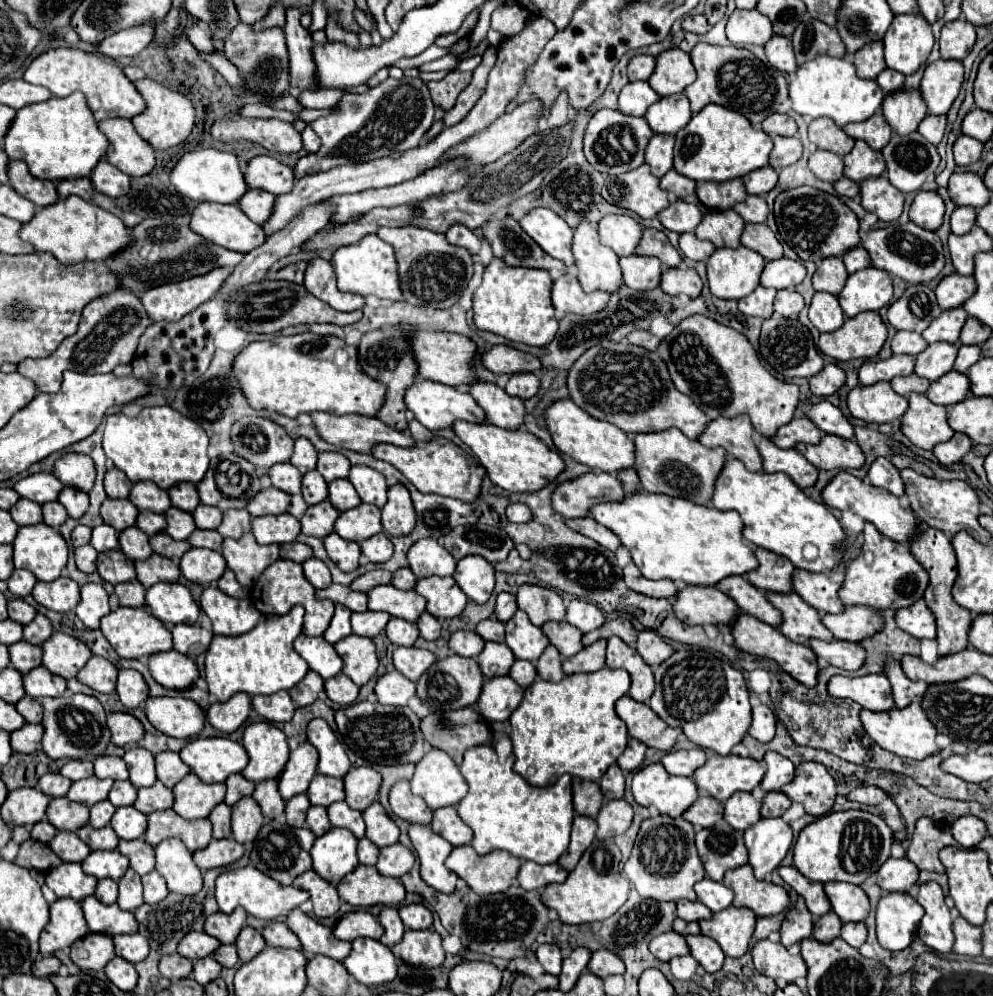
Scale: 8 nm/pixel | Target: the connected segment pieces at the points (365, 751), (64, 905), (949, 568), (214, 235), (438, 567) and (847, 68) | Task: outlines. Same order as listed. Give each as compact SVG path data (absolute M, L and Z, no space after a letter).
M356 702L336 712L338 732L342 742L368 764L404 764L418 762L424 756L424 738L420 732L420 720L410 708L382 706L378 702Z
M56 900L50 906L50 922L40 934L40 952L54 954L56 950L72 946L88 934L82 908L76 900Z
M924 528L910 542L910 550L912 550L914 558L930 574L930 584L926 588L924 600L926 600L928 608L934 612L934 616L936 616L938 656L950 656L950 654L966 650L968 648L968 632L970 632L970 624L972 624L974 618L964 608L958 608L958 604L952 598L952 586L954 586L954 580L958 576L958 568L956 568L956 556L954 556L954 548L950 544L950 538L944 532L938 532L938 530L932 530L932 528Z
M202 202L192 212L190 228L218 246L244 254L266 242L262 226L254 224L238 204Z
M432 538L418 540L408 550L408 568L416 578L426 576L452 576L456 568L454 556L446 552L446 548Z
M818 56L796 70L796 76L790 80L790 100L794 112L808 114L812 118L826 116L842 128L848 122L862 122L874 116L882 106L884 92L874 80L858 78L854 64L848 62L848 58Z

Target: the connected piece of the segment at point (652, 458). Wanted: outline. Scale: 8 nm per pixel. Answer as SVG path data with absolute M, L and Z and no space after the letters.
M668 428L654 434L636 434L634 444L636 472L646 492L676 496L700 506L710 506L716 478L728 460L728 452L724 448L710 450L700 442L686 438L682 432L678 432L678 428Z

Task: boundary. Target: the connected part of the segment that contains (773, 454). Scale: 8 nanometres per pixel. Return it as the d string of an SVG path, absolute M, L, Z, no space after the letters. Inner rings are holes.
M762 440L762 444L758 444L758 450L764 460L764 472L784 472L802 490L816 484L818 468L814 468L798 450L794 450L794 448L782 450L770 440ZM812 468L814 468L814 476L810 476Z

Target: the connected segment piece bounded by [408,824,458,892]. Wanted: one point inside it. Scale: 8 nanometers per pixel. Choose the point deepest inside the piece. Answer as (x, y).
(431, 850)

